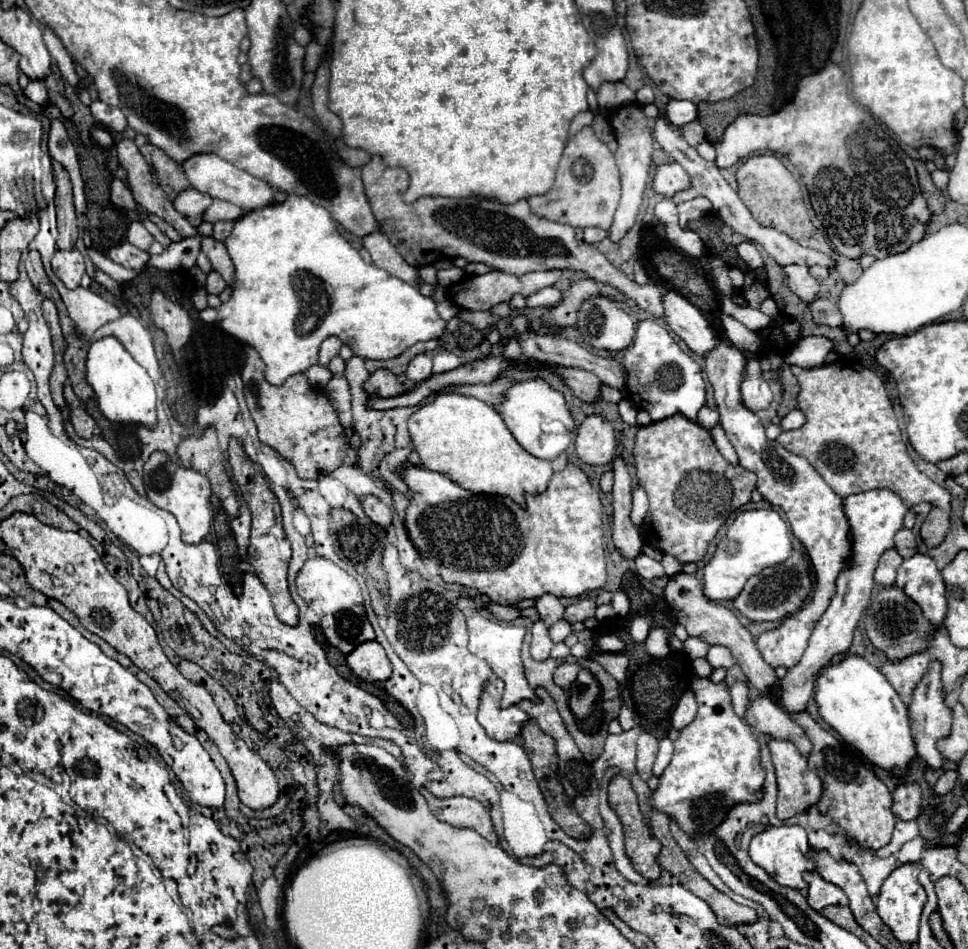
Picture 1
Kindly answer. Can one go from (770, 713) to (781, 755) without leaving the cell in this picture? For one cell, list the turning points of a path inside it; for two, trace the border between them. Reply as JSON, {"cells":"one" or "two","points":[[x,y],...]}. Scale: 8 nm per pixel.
{"cells":"two","points":[[769,738],[791,741],[798,748],[798,751],[800,751],[800,753],[807,758]]}

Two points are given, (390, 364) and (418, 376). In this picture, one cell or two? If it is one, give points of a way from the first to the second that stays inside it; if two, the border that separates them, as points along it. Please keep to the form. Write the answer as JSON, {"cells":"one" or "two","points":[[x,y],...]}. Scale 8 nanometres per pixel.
{"cells":"two","points":[[403,376],[406,372],[406,369],[408,368],[408,365],[410,364],[410,361],[416,355],[427,352],[432,353]]}

